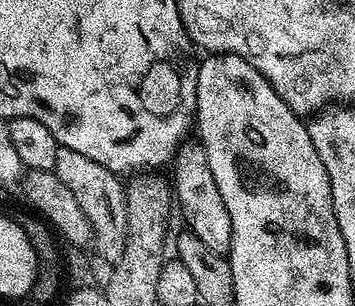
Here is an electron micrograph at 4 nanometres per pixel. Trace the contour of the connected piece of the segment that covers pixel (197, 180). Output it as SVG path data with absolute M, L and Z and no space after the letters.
M198 141L181 143L170 170L170 179L174 184L174 199L178 204L178 211L184 214L184 219L188 222L185 223L187 230L192 231L194 237L199 237L206 244L206 249L214 249L214 253L227 256L232 240L230 213L226 213L226 201L222 201L222 193L218 193L214 173L210 173L210 161L206 161L204 146Z

